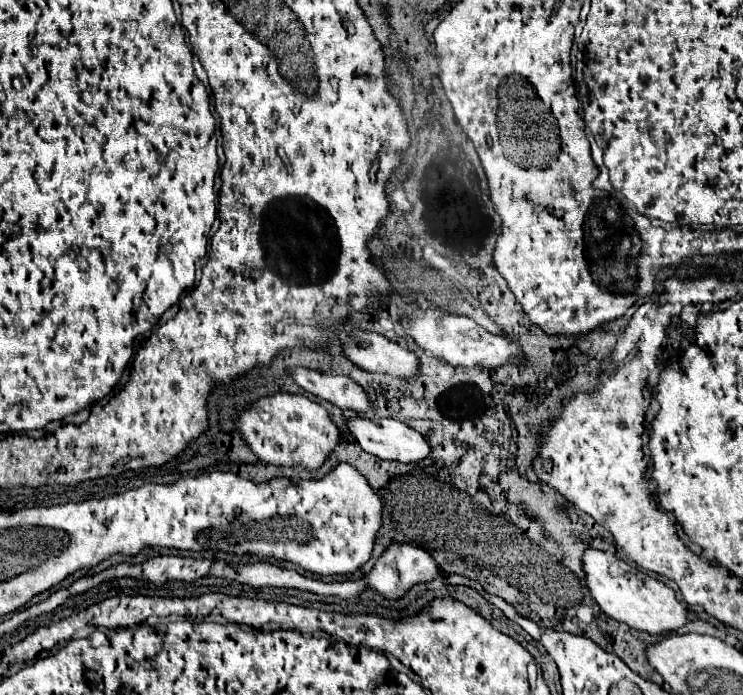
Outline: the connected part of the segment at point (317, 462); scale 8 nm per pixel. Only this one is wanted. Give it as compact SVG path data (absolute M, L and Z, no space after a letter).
M277 392L263 396L253 402L251 410L243 410L241 414L233 416L233 426L241 434L243 442L253 450L253 454L257 454L265 464L301 464L309 470L317 470L339 442L339 430L331 422L327 410L301 394Z

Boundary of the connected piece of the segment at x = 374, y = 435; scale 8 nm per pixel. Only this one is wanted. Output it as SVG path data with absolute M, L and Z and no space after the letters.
M349 418L347 420L347 432L349 436L369 454L383 458L383 460L399 460L399 462L419 462L429 454L427 440L411 430L407 424L393 420L393 418Z

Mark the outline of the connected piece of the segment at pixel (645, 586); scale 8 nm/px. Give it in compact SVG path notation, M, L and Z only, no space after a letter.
M595 548L585 550L581 564L591 598L605 616L649 634L673 632L685 626L689 614L687 606L675 598L675 592L669 586L647 576L637 566L631 566L629 562L617 558L611 552L603 552Z

